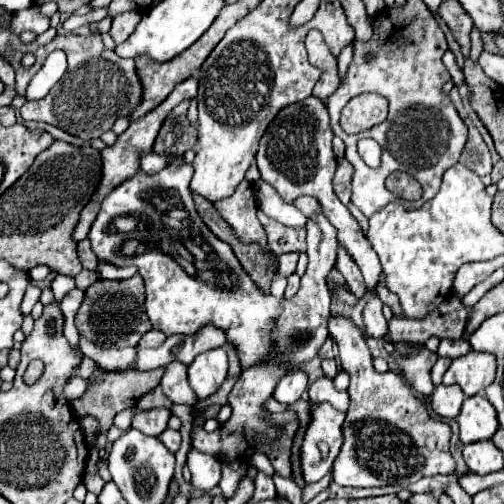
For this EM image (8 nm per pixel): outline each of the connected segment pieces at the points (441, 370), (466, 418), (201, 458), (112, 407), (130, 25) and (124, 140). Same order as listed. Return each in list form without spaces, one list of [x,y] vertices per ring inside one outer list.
[[[438,357],[438,361],[436,361],[434,367],[432,367],[432,383],[434,383],[434,385],[440,385],[440,383],[442,383],[442,375],[444,375],[446,369],[450,367],[450,363],[452,363],[452,359],[442,359],[442,357]]]
[[[474,395],[464,399],[460,415],[456,417],[460,425],[460,441],[464,445],[474,441],[492,439],[498,429],[498,419],[492,403],[482,395]]]
[[[192,447],[188,451],[188,461],[186,463],[192,471],[192,485],[196,489],[208,491],[208,489],[218,485],[218,481],[220,481],[220,461],[214,455],[196,451]]]
[[[164,368],[142,371],[142,373],[133,369],[124,371],[124,373],[108,373],[106,377],[100,377],[100,375],[102,375],[102,371],[96,371],[90,377],[90,381],[92,381],[90,391],[84,397],[72,401],[72,413],[76,417],[84,417],[84,415],[96,417],[100,421],[100,431],[108,431],[112,427],[112,419],[116,413],[134,407],[142,395],[146,395],[160,383],[160,379],[164,375]]]
[[[126,11],[126,13],[118,13],[114,15],[112,21],[112,29],[110,35],[116,43],[124,43],[136,29],[136,25],[140,23],[140,13],[138,11]]]
[[[190,77],[190,79],[182,81],[182,83],[180,83],[180,85],[178,85],[172,93],[170,93],[170,97],[168,97],[164,103],[160,103],[154,111],[146,113],[142,119],[132,121],[132,125],[130,125],[130,127],[128,127],[122,135],[118,135],[118,141],[116,141],[112,147],[106,147],[106,149],[102,149],[102,151],[100,151],[100,155],[102,155],[102,181],[100,181],[100,185],[98,185],[96,193],[92,195],[92,199],[88,201],[88,205],[82,209],[80,219],[78,219],[76,227],[74,227],[72,239],[74,239],[76,243],[78,243],[78,241],[82,241],[82,239],[86,239],[86,235],[88,235],[88,227],[92,225],[92,219],[96,219],[96,215],[98,215],[98,211],[100,211],[100,203],[102,203],[104,195],[108,195],[114,187],[118,187],[124,179],[132,177],[132,175],[140,169],[140,151],[150,151],[150,149],[152,149],[152,143],[154,143],[154,139],[156,139],[158,131],[160,131],[160,123],[166,119],[168,111],[170,111],[174,105],[178,105],[180,101],[184,101],[186,97],[188,97],[188,99],[194,99],[194,97],[196,97],[196,93],[198,93],[198,88],[199,81],[196,77]]]

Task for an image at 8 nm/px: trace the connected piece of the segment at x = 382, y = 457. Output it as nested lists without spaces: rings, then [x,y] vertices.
[[[330,315],[328,317],[328,333],[336,341],[340,349],[342,369],[350,373],[350,409],[348,419],[344,421],[344,447],[336,457],[332,473],[336,483],[342,487],[382,487],[382,485],[402,485],[414,483],[422,477],[430,475],[454,475],[456,463],[450,455],[450,437],[452,431],[446,423],[434,421],[428,417],[426,407],[412,395],[412,387],[394,371],[376,373],[372,367],[372,355],[366,345],[364,333],[354,325],[352,319]]]

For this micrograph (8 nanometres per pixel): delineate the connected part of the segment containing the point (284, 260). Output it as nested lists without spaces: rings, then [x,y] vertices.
[[[284,253],[278,257],[278,275],[280,277],[290,277],[296,271],[298,263],[298,253]]]

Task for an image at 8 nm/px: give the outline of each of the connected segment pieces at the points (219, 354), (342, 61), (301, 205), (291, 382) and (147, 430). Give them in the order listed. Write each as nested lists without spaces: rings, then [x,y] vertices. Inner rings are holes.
[[[212,349],[200,353],[194,363],[188,367],[190,387],[198,399],[206,399],[216,393],[228,375],[228,355],[224,349]]]
[[[348,45],[348,47],[344,49],[344,53],[340,53],[340,57],[338,57],[338,77],[340,77],[340,83],[342,83],[344,77],[346,77],[346,71],[348,71],[350,61],[352,61],[352,45]]]
[[[298,197],[298,199],[294,199],[294,205],[308,217],[308,215],[312,215],[312,211],[316,211],[318,201],[314,197]]]
[[[292,371],[290,375],[278,381],[272,397],[282,405],[292,405],[302,397],[306,387],[308,387],[308,375],[304,371]]]
[[[150,409],[150,411],[142,411],[138,413],[134,419],[132,419],[132,427],[142,431],[144,435],[150,435],[150,437],[158,437],[164,429],[166,429],[166,423],[168,423],[168,417],[170,417],[170,411],[168,409]]]

